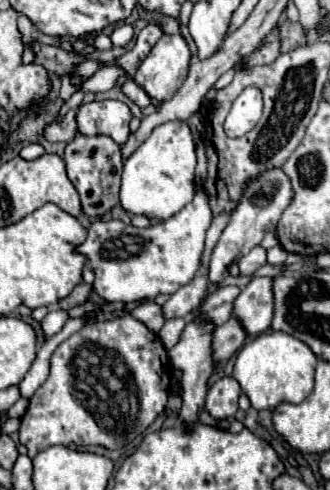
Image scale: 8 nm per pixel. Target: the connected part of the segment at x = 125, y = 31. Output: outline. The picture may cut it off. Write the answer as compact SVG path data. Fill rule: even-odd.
M125 24L125 26L121 26L121 28L115 28L113 34L111 34L113 46L125 46L131 38L133 38L133 28L131 28L131 24Z

